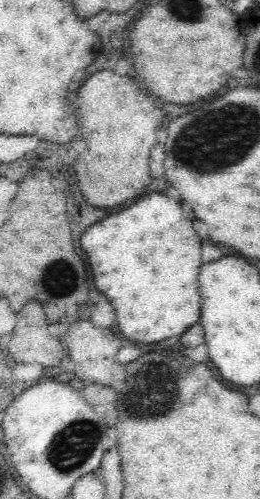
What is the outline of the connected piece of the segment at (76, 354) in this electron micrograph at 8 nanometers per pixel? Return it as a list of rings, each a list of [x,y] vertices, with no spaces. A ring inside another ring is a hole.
[[[80,319],[68,327],[66,343],[70,347],[70,357],[76,365],[75,371],[79,377],[78,381],[82,381],[82,384],[91,383],[93,385],[98,383],[113,387],[126,381],[127,371],[124,364],[116,359],[117,353],[125,341],[116,333],[112,333],[110,328],[94,327],[89,320]]]

